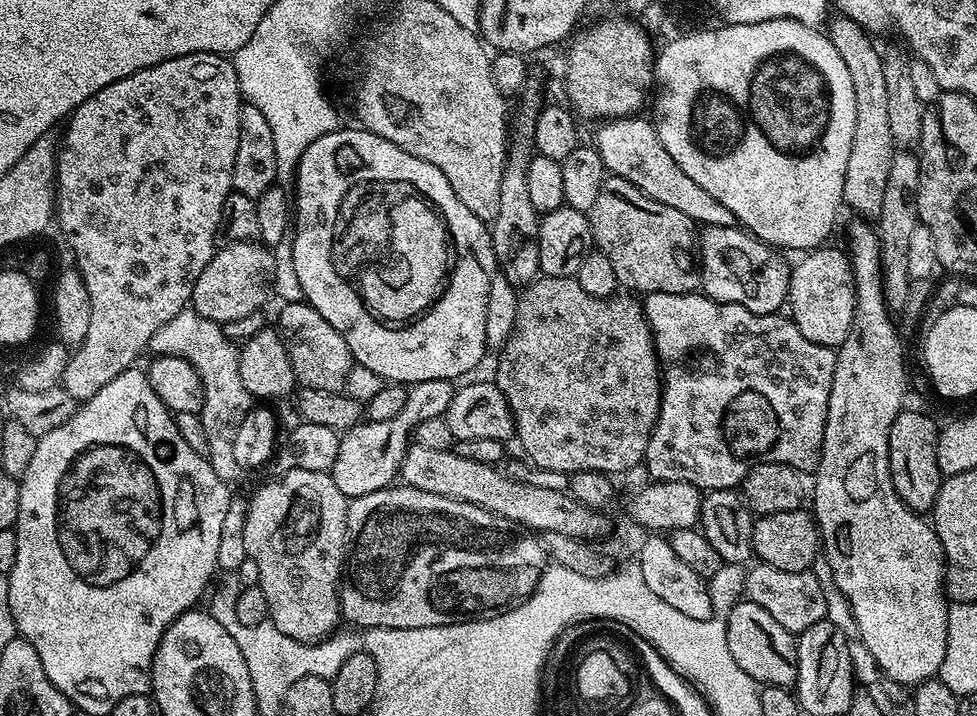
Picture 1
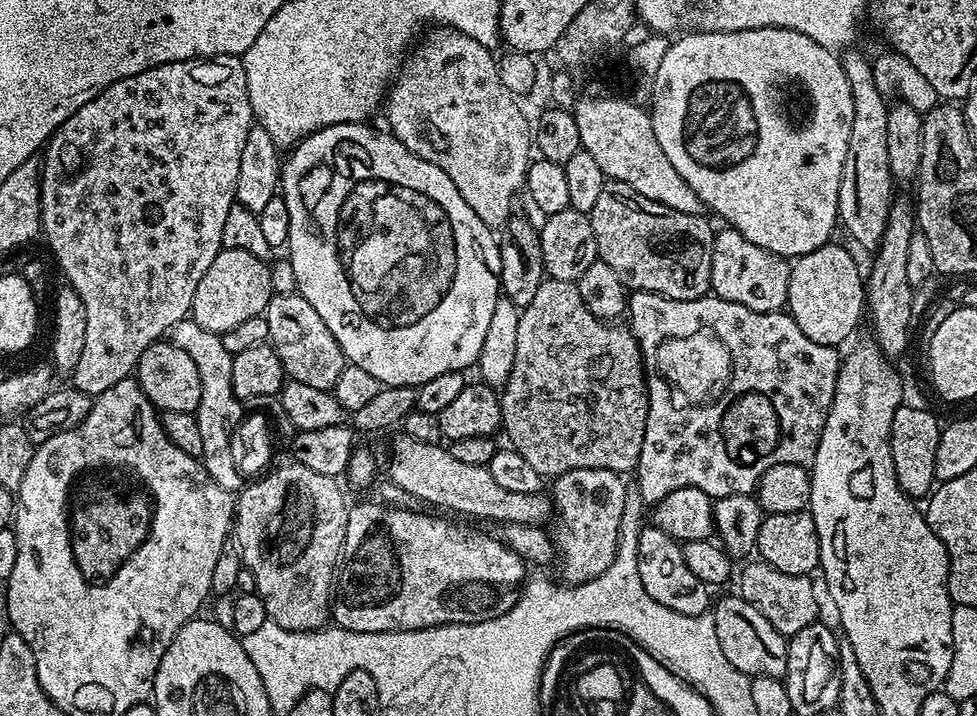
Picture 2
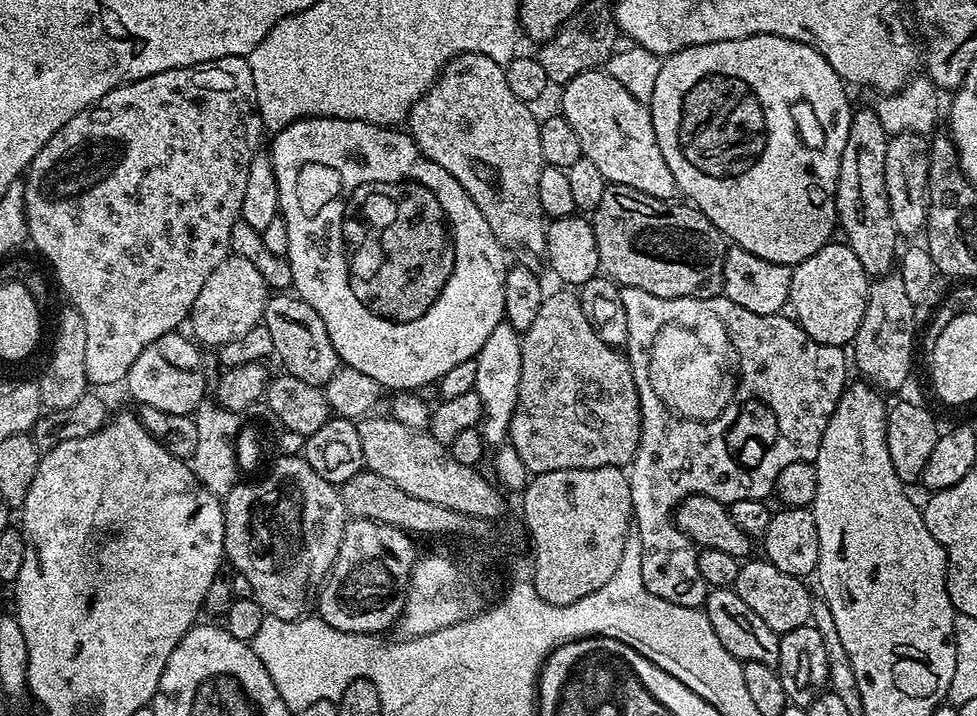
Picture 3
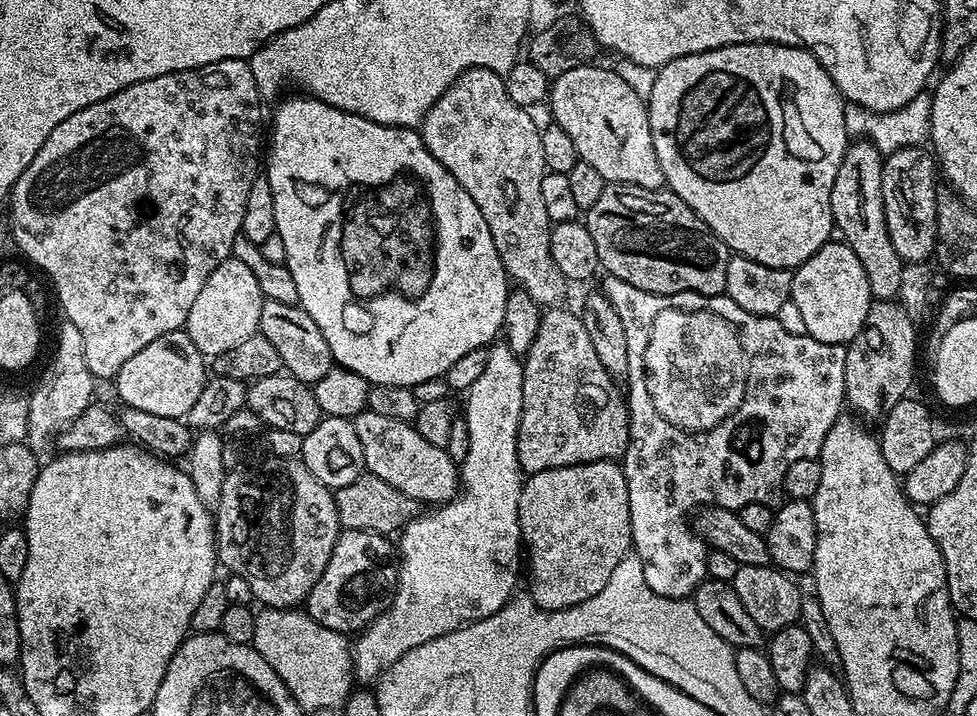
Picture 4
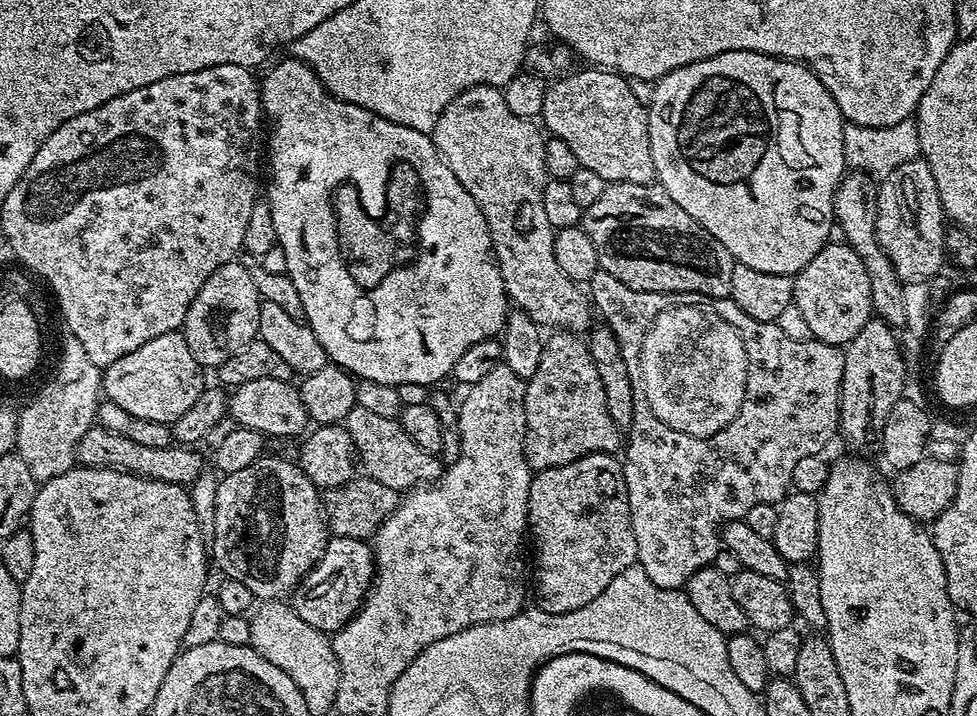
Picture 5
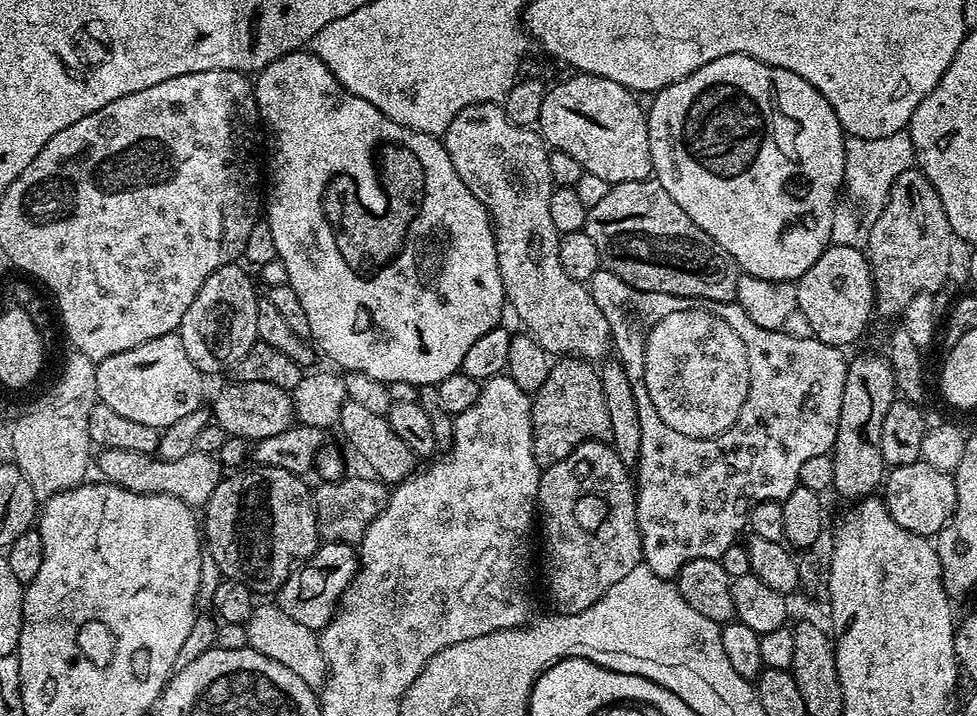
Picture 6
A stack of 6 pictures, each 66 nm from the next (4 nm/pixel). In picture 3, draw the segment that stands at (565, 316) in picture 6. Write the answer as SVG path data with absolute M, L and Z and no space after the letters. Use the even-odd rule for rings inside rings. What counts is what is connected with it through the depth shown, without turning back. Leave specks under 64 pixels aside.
M462 52L444 65L444 69L436 77L436 81L433 82L428 93L408 111L406 131L420 148L420 153L426 158L438 162L438 166L442 166L442 170L446 170L446 174L450 174L450 178L454 178L454 182L458 182L458 186L462 186L462 190L466 190L466 194L470 194L474 206L478 206L478 210L482 210L482 218L486 218L490 230L494 230L494 238L498 238L505 249L525 248L528 252L538 252L540 254L544 252L546 217L542 206L538 202L538 174L540 169L545 167L545 162L542 158L542 146L540 145L540 120L528 108L531 107L510 91L510 85L506 82L503 64L494 62L494 58L486 58L486 54Z

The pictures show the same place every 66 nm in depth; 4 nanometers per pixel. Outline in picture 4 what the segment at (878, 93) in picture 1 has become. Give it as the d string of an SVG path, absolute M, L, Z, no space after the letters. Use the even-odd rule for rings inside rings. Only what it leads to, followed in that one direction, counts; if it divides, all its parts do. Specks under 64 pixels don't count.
M867 139L849 143L844 152L843 164L838 168L830 194L833 225L841 232L843 243L850 246L866 271L867 281L875 299L893 300L901 290L904 261L890 242L886 230L885 206L882 202L881 170L883 155Z

